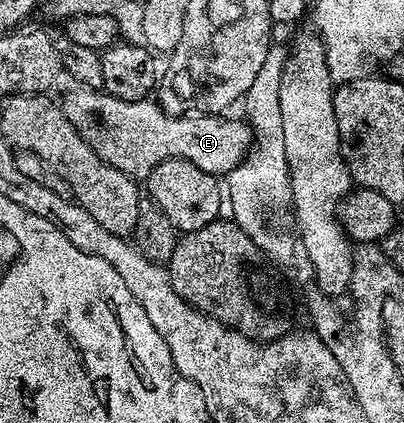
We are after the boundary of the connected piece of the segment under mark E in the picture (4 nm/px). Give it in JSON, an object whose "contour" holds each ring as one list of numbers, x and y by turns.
{"contour":[[97,88,73,89,74,91,70,92,60,105,69,123,79,131,83,141,104,162,135,181,147,180,154,167,172,158,181,158,206,171,207,174,224,177,241,164,254,143,252,129,241,118,230,119,228,115,223,114,168,114,161,108,159,102,148,101,146,97,136,101,126,101]]}

